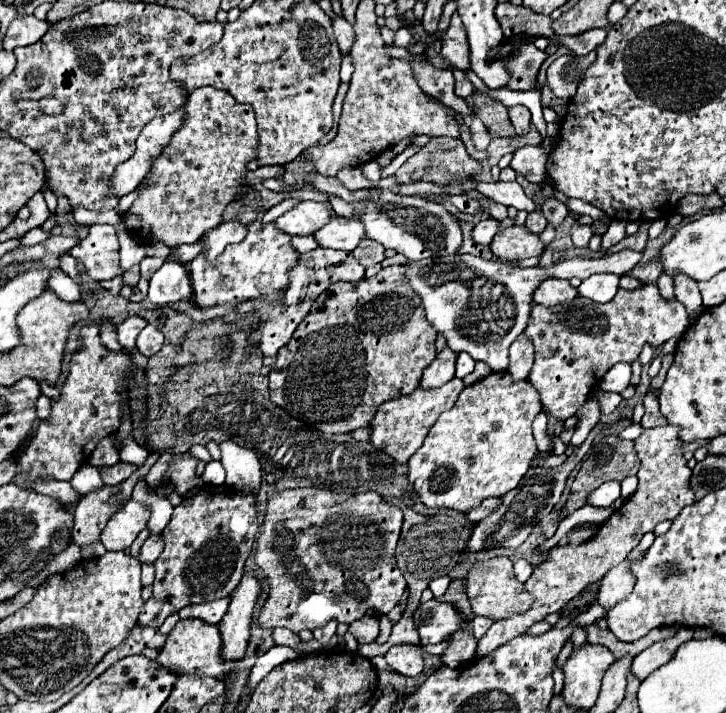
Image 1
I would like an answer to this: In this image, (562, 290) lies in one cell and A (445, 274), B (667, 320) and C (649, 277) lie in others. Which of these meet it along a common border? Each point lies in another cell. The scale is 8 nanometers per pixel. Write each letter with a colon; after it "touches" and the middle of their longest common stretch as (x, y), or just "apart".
A: touches (546, 279)
B: touches (555, 306)
C: apart

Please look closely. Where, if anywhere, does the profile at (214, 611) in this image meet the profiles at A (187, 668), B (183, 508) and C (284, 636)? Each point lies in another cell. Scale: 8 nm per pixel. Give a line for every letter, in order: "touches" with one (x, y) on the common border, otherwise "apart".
A: touches (200, 619)
B: touches (203, 602)
C: apart

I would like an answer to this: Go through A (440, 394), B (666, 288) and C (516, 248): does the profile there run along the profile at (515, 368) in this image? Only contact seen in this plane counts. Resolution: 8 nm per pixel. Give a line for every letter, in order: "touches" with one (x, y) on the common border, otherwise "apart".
A: apart
B: apart
C: apart

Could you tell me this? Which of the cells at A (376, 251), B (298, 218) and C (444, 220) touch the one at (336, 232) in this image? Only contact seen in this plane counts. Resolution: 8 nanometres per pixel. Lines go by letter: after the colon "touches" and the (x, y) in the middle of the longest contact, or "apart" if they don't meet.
A: touches (357, 245)
B: touches (321, 227)
C: touches (362, 224)

